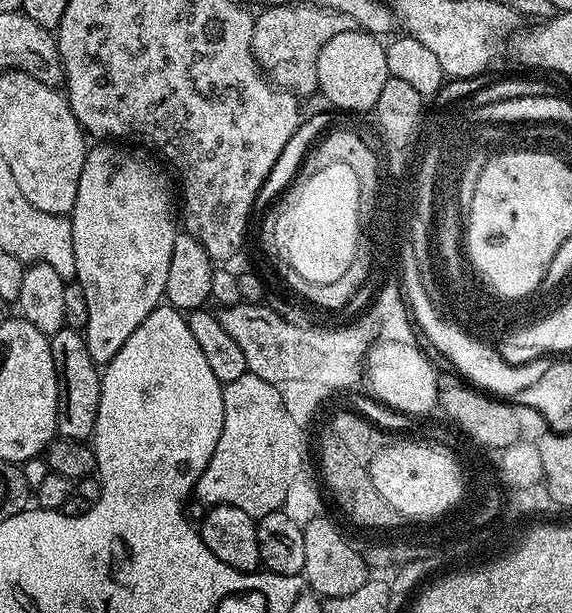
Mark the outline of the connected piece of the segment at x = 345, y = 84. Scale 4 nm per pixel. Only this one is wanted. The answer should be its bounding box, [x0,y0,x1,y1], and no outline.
[316,29,389,114]

